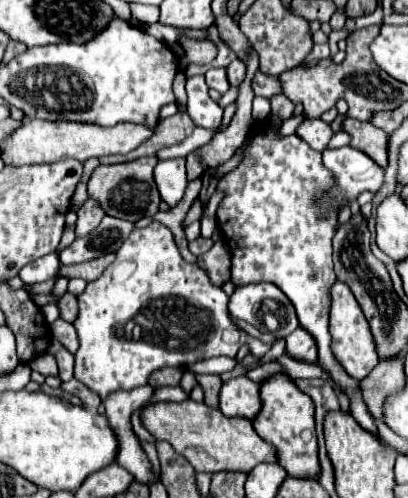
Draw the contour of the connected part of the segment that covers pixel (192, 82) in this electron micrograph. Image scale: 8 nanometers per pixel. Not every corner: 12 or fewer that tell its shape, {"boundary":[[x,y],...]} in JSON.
{"boundary":[[204,76],[186,82],[188,114],[196,126],[216,128],[222,108],[208,96]]}

